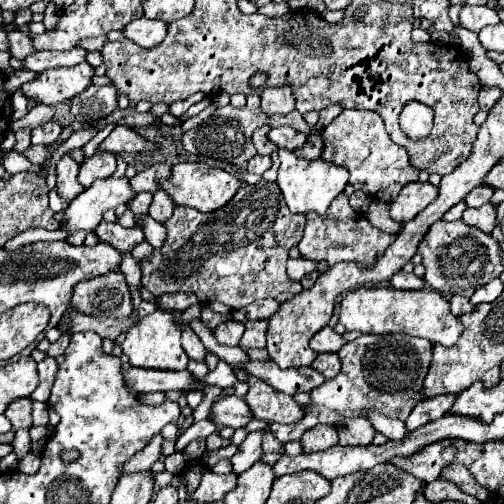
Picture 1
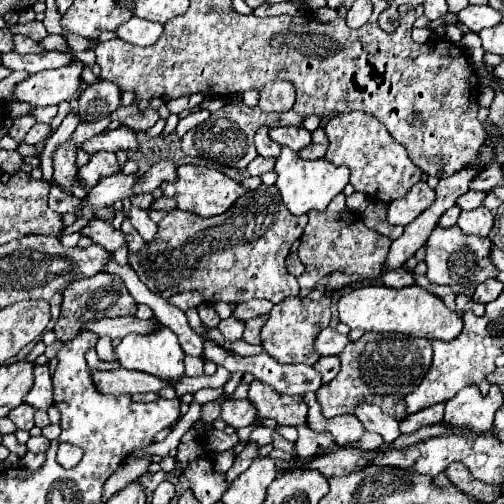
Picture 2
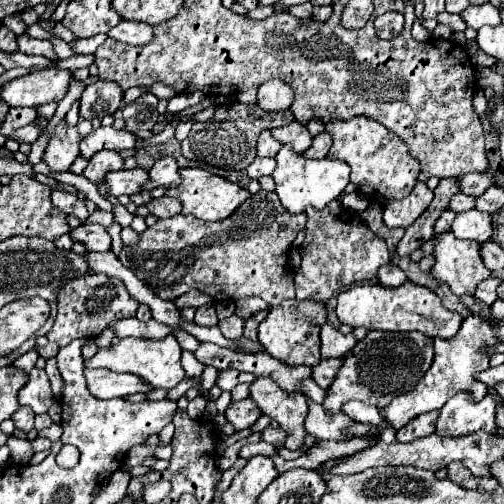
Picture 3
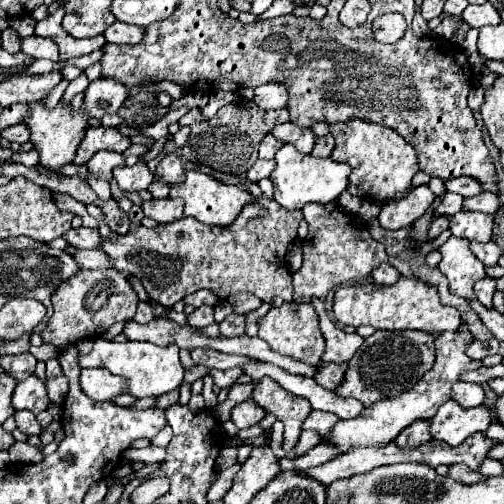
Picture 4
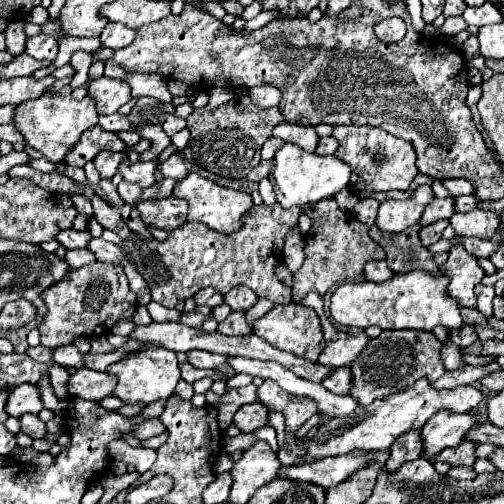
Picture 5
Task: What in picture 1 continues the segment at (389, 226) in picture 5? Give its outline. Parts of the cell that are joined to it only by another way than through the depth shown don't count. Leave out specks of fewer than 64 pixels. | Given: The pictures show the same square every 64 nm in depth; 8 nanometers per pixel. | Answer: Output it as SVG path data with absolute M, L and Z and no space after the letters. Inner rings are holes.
M410 182L406 184L400 194L390 204L390 216L396 222L408 222L418 212L422 212L430 202L438 196L438 188L430 182Z

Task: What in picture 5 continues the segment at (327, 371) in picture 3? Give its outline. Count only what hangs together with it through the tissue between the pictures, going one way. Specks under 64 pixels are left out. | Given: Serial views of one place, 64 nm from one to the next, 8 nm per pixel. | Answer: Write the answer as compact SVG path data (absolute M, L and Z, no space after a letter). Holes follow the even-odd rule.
M348 366L332 368L332 374L322 380L322 386L326 390L334 392L334 394L348 394L348 388L350 388L350 368Z

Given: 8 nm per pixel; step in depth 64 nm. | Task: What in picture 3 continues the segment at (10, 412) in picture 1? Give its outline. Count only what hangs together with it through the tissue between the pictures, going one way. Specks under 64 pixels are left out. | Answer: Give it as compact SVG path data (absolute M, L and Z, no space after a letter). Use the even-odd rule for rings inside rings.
M20 406L20 408L12 414L12 420L14 420L14 424L16 424L18 430L30 432L30 430L34 428L34 412L32 412L32 408Z

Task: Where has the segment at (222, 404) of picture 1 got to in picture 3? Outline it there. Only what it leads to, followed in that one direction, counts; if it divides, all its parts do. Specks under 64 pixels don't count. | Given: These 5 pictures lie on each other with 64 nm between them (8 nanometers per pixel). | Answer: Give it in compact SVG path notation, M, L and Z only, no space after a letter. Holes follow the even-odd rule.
M252 398L240 400L240 402L232 402L226 410L226 420L236 428L236 430L244 430L250 428L258 416L260 416L260 408L256 408L256 404L252 402Z

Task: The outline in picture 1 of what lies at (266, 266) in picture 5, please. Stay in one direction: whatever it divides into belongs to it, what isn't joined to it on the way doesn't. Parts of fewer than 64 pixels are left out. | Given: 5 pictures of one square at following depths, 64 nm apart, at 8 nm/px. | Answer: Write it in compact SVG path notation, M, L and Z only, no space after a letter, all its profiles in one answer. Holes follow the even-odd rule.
M264 180L254 186L248 186L248 184L242 186L226 206L208 214L202 214L188 206L176 206L172 218L164 224L168 236L162 250L154 250L154 256L140 264L142 286L154 296L160 296L166 292L190 292L190 294L196 294L202 304L220 300L232 310L244 308L264 298L276 298L280 302L292 300L296 294L302 292L302 284L292 282L286 276L286 260L288 260L290 248L300 242L304 224L306 224L306 216L292 214L288 210L278 184L264 182Z

